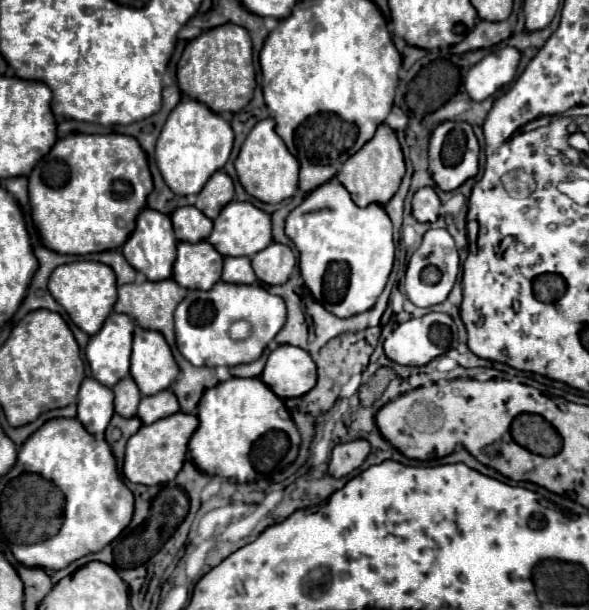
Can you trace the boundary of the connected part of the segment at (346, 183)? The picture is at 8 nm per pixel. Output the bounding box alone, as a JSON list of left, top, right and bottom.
[337,125,404,207]

